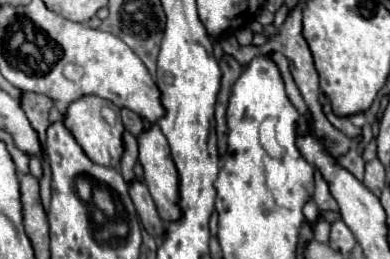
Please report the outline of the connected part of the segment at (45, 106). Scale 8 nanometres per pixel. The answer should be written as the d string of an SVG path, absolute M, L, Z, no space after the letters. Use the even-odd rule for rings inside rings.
M23 91L21 107L27 113L29 123L39 133L41 143L45 143L45 129L49 127L49 109L53 107L53 101L47 95L37 95L37 93Z

